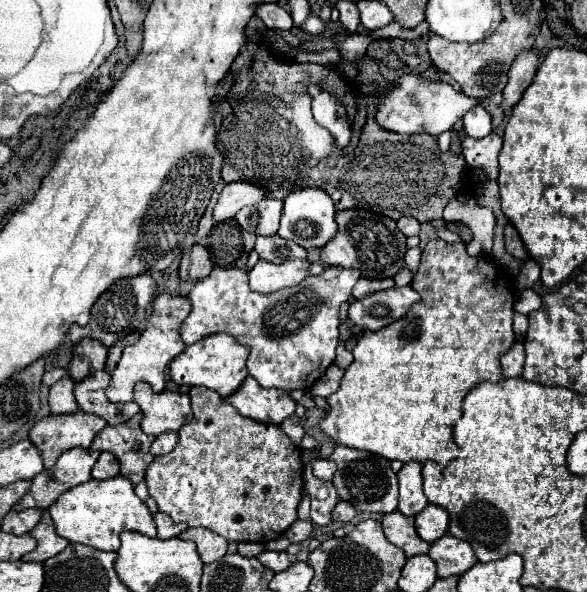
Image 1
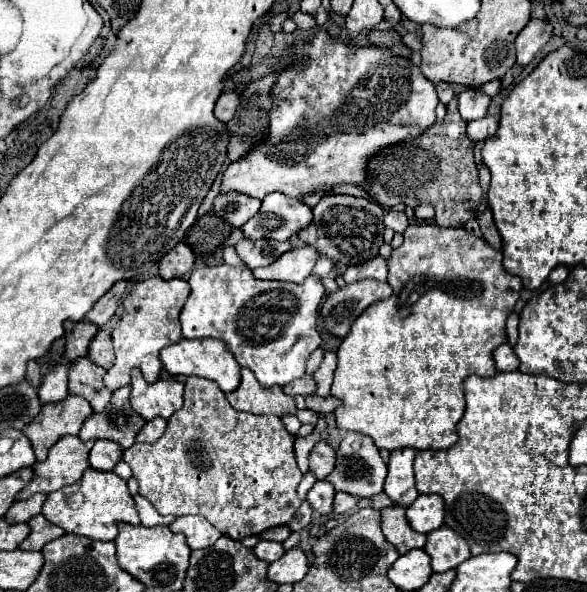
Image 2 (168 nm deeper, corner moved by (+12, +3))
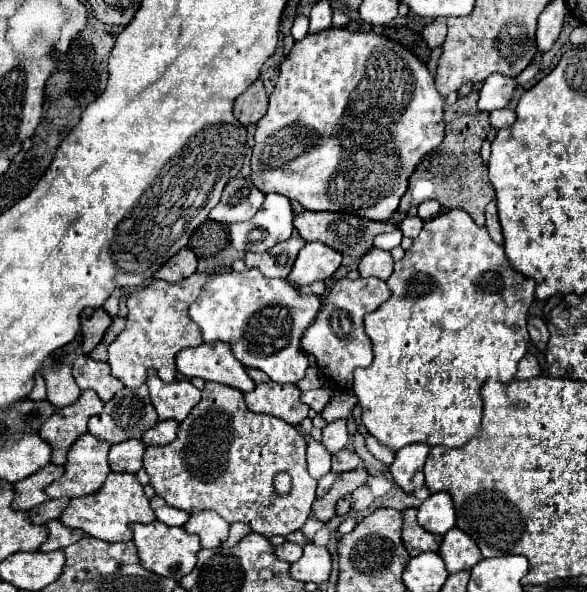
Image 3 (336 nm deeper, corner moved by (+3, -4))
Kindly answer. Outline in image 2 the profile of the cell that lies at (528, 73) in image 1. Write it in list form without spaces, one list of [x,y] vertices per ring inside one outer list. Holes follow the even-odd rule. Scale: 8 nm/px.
[[[530,19],[530,23],[516,37],[516,63],[528,65],[536,53],[548,43],[552,37],[552,25],[546,19]]]

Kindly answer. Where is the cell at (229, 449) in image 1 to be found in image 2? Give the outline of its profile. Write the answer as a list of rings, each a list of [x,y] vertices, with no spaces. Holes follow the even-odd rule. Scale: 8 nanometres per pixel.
[[[188,377],[186,381],[186,389],[184,389],[184,405],[182,409],[178,409],[170,419],[168,419],[168,427],[166,433],[154,441],[154,443],[134,443],[130,449],[124,449],[124,461],[132,467],[134,477],[140,483],[140,495],[144,495],[162,515],[202,515],[206,517],[214,527],[220,529],[222,535],[232,537],[232,539],[244,539],[250,535],[260,535],[262,531],[270,529],[270,527],[280,527],[280,525],[288,525],[290,519],[294,517],[294,513],[300,507],[300,499],[296,493],[296,487],[302,479],[302,471],[296,465],[296,457],[294,457],[294,435],[290,435],[280,417],[278,415],[254,415],[254,413],[244,413],[244,411],[236,411],[232,409],[232,405],[228,403],[226,395],[220,391],[220,387],[210,381],[210,379],[200,379],[200,377]]]

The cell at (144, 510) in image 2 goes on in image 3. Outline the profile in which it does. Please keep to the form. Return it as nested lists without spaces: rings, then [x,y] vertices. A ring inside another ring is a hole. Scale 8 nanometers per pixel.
[[[153,496],[151,498],[151,508],[153,508],[157,520],[163,522],[163,524],[167,524],[167,526],[185,526],[185,522],[189,520],[189,514],[187,512],[167,506],[165,500],[161,500],[159,496]]]

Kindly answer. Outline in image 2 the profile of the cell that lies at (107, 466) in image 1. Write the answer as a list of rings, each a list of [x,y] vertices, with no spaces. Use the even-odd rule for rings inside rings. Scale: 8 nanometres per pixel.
[[[100,439],[90,451],[90,467],[96,467],[98,471],[112,471],[120,459],[122,447],[116,441]]]

